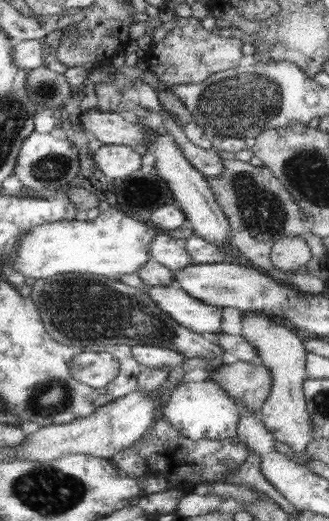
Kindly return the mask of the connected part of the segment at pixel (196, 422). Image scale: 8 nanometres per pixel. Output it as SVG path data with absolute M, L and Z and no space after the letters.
M215 380L190 381L177 385L162 411L183 436L193 441L203 438L221 441L238 437L241 421L240 405Z

